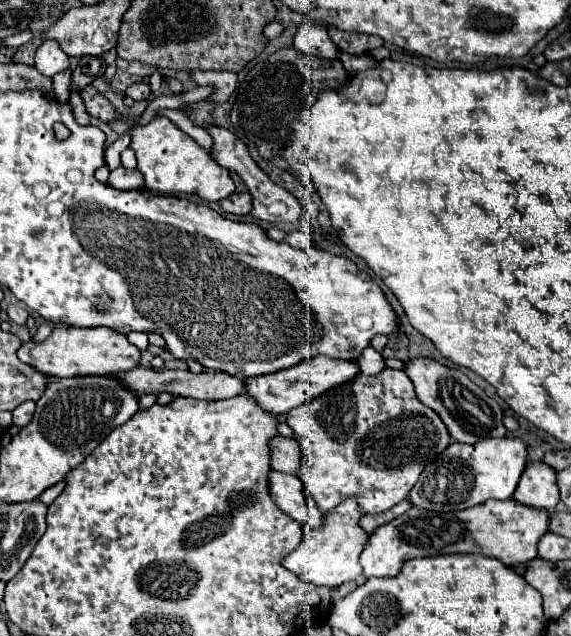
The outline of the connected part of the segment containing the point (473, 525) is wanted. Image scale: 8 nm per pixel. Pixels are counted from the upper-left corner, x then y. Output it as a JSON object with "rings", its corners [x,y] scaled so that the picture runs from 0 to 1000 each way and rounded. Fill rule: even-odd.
{"rings":[[[853,786],[818,802],[762,808],[720,796],[706,811],[660,830],[632,868],[636,906],[695,906],[702,890],[720,877],[772,871],[846,871],[877,881],[888,890],[916,887],[940,877],[940,852],[961,836],[961,802],[919,799],[905,786]]]}

